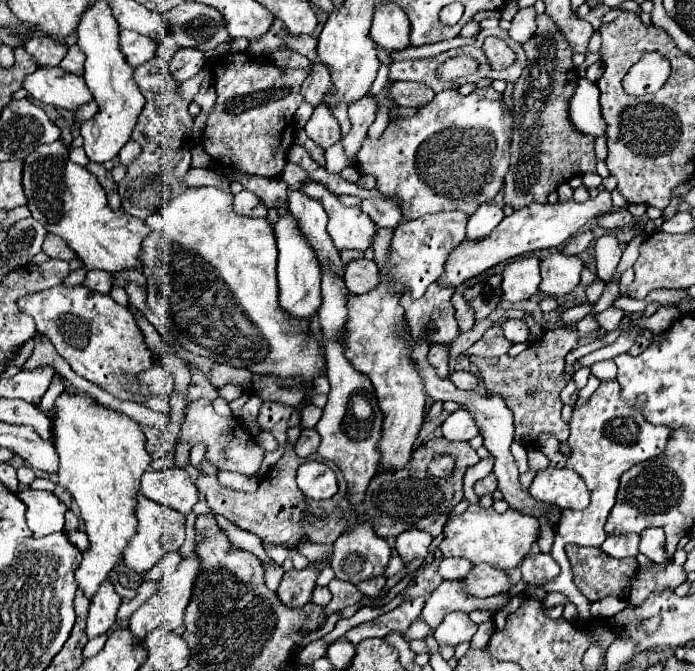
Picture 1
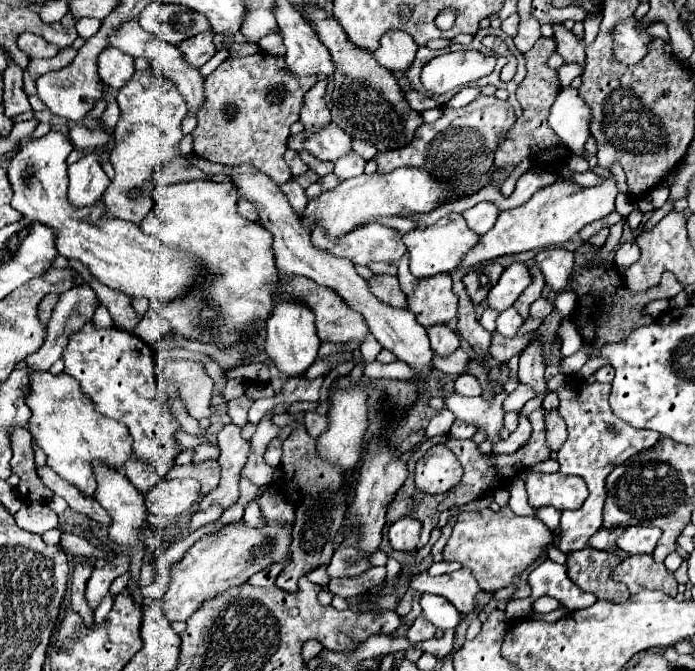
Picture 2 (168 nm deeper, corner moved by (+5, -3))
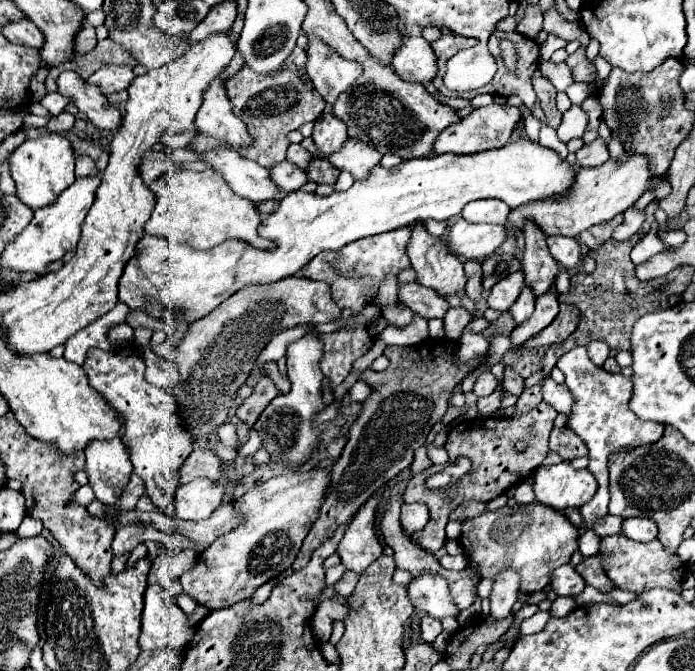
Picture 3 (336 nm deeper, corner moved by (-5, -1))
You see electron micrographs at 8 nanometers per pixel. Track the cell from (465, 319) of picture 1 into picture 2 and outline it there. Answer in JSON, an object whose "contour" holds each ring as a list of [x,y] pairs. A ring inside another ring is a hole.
{"contour":[[[461,282],[453,284],[453,294],[459,296],[459,316],[457,316],[457,334],[471,344],[477,356],[487,356],[487,348],[491,344],[491,334],[479,324],[475,316],[475,306],[469,302],[465,286]]]}

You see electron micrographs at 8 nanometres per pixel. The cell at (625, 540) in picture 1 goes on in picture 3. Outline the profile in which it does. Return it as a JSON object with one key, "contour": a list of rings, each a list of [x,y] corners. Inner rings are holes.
{"contour":[[[607,514],[607,518],[599,518],[599,522],[595,522],[595,530],[593,532],[599,538],[613,536],[613,534],[621,534],[621,522],[623,522],[623,518]]]}

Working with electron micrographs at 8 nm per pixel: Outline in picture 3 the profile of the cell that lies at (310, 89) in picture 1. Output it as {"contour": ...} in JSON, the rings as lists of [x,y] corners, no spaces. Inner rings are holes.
{"contour":[[[321,114],[315,120],[313,140],[315,140],[315,146],[319,148],[321,158],[329,158],[339,148],[343,148],[343,142],[347,142],[347,138],[349,138],[347,126],[339,118],[335,118],[331,114]]]}

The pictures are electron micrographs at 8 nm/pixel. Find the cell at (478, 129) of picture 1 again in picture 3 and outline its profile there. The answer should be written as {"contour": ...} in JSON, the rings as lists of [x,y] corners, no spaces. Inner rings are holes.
{"contour":[[[491,104],[485,108],[477,108],[473,110],[469,116],[465,116],[459,124],[449,126],[447,130],[443,130],[443,134],[439,134],[437,142],[435,142],[435,154],[475,154],[475,152],[483,152],[483,150],[493,150],[493,148],[501,148],[503,144],[507,144],[511,140],[511,134],[515,130],[515,126],[521,120],[521,112],[517,106],[509,106],[509,104]]]}

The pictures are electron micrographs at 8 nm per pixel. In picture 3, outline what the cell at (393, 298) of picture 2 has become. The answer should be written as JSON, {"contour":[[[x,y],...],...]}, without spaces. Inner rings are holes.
{"contour":[[[417,282],[401,284],[399,290],[399,302],[407,304],[415,314],[423,318],[443,318],[443,314],[449,310],[449,304],[445,298],[441,298],[435,290],[425,288]]]}

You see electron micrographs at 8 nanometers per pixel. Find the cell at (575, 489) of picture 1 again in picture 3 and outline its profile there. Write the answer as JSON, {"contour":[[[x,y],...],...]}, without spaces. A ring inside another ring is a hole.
{"contour":[[[569,462],[541,466],[535,474],[535,500],[555,510],[581,508],[597,492],[597,480],[589,470],[575,470]]]}

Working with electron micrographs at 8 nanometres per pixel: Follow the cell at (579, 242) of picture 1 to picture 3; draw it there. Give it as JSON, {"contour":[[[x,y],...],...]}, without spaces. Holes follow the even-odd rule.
{"contour":[[[631,206],[631,208],[625,212],[625,222],[613,232],[613,240],[631,238],[631,236],[641,228],[643,222],[645,222],[645,212],[643,212],[643,210],[637,210],[635,206]]]}

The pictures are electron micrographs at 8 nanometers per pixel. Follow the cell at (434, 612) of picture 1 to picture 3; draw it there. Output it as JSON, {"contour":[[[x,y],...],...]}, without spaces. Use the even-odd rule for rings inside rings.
{"contour":[[[423,616],[421,618],[421,638],[425,640],[425,642],[433,642],[441,632],[443,632],[443,628],[441,628],[441,622],[437,620],[437,618],[431,618],[431,616]]]}

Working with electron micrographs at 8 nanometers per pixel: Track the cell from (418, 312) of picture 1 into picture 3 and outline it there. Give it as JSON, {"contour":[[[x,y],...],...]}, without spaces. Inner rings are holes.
{"contour":[[[417,222],[413,226],[413,236],[409,240],[407,246],[407,256],[411,260],[411,268],[417,272],[417,282],[433,288],[435,292],[439,292],[441,296],[453,296],[453,294],[461,294],[467,282],[467,274],[463,270],[463,264],[459,262],[457,256],[453,256],[451,252],[447,252],[447,246],[443,246],[443,238],[431,236],[423,222]]]}

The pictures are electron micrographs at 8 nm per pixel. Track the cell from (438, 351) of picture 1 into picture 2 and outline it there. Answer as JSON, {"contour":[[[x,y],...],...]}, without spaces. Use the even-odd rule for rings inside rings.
{"contour":[[[445,326],[429,328],[429,340],[431,340],[431,350],[441,358],[451,356],[459,348],[459,336]]]}

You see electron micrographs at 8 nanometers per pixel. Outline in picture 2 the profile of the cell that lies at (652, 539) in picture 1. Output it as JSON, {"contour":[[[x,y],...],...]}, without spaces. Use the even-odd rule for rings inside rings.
{"contour":[[[629,526],[625,534],[617,540],[617,546],[627,554],[653,554],[661,530],[653,526]]]}

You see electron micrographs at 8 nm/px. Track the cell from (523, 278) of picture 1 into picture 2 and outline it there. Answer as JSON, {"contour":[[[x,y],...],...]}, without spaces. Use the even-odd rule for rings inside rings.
{"contour":[[[513,262],[503,270],[499,282],[491,288],[487,296],[487,304],[499,312],[513,306],[513,302],[521,296],[521,292],[531,284],[529,266],[523,262]]]}

